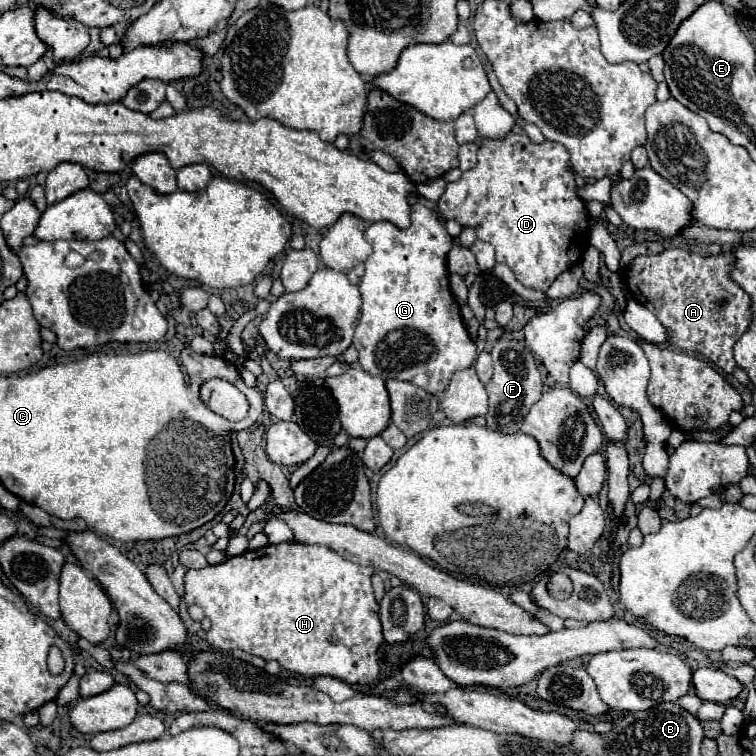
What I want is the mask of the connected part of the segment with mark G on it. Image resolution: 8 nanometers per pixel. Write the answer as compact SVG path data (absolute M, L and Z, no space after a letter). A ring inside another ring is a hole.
M423 203L413 205L411 227L407 231L399 231L393 223L377 221L367 227L365 239L373 245L373 253L365 261L365 275L359 283L363 305L353 337L353 345L359 351L359 363L371 375L381 379L409 381L427 393L439 395L449 385L453 373L471 367L477 357L475 343L461 319L461 305L459 313L459 305L449 289L447 253L453 247L453 239L437 215Z

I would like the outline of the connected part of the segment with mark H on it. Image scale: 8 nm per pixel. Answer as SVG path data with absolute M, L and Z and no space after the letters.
M285 541L227 557L223 563L189 569L185 573L185 603L199 605L211 621L207 641L221 651L243 649L265 661L277 661L283 669L303 675L329 675L349 685L373 685L379 675L377 649L383 643L379 605L373 597L373 567L361 567L343 559L329 547Z

